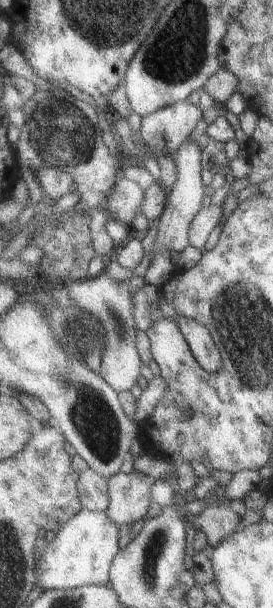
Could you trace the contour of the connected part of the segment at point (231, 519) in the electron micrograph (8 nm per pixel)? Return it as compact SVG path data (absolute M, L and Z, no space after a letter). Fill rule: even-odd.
M210 505L199 515L189 516L187 520L195 529L204 532L208 544L217 547L236 531L240 518L228 505Z

